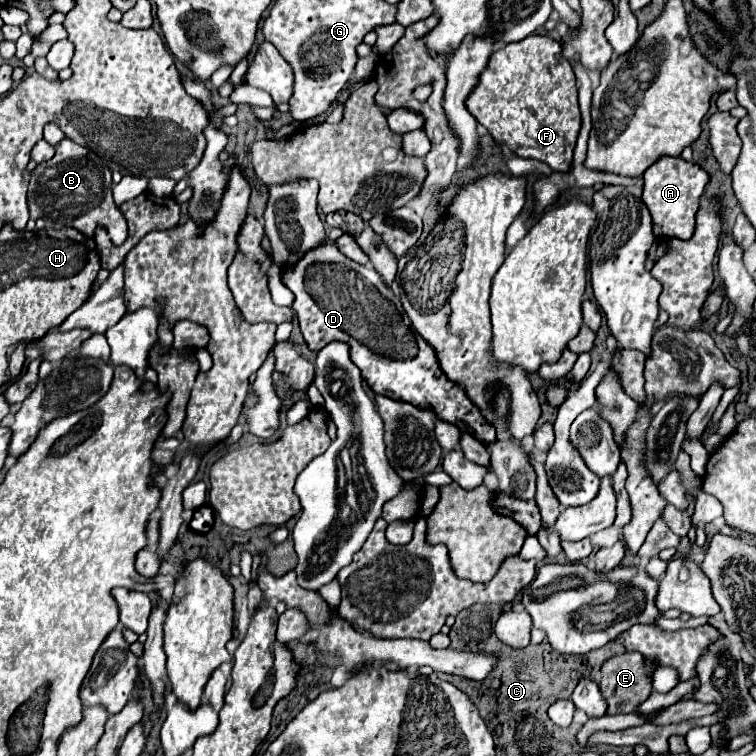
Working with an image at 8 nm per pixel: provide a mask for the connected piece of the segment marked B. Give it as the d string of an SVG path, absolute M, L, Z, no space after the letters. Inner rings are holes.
M64 138L56 146L56 154L48 162L38 164L30 174L32 174L32 178L30 178L30 184L28 184L28 208L30 208L30 218L32 220L38 220L38 218L52 220L52 222L56 220L62 226L76 228L78 232L82 232L88 238L94 238L96 228L102 226L102 228L106 228L106 232L108 232L114 246L122 246L126 242L126 238L128 238L126 218L114 206L114 200L112 200L112 174L110 174L106 162L98 154L94 154L92 150L88 150L84 146L74 144L68 138Z

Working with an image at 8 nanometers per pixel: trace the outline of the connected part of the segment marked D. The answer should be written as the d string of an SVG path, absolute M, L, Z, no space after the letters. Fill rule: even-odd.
M328 240L320 248L310 250L292 270L286 270L282 282L296 296L292 308L298 314L300 330L310 350L318 352L332 340L346 342L350 344L352 362L376 394L418 404L418 408L432 410L440 420L450 424L456 420L462 432L470 432L486 446L496 440L494 426L482 416L468 394L456 382L448 380L434 350L414 332L400 298L382 282L376 270L352 262ZM400 344L416 344L416 354L402 356Z

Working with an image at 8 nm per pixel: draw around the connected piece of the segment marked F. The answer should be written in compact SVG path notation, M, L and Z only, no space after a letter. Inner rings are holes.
M542 34L498 48L466 106L496 144L506 144L516 156L546 162L552 170L564 174L580 132L580 110L572 66L560 52L562 46Z

